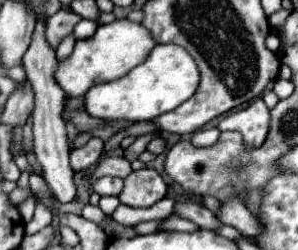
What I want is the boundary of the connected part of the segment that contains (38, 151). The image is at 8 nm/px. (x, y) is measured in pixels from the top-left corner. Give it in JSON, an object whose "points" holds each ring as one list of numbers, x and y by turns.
{"points":[[45,17,37,19,33,41,23,55,23,67,27,71,27,81,33,85,35,93,35,109,33,109,33,139,35,139,35,157,43,169,43,177,57,197,59,203,69,203,75,199,75,185,73,185,73,169,69,167,69,139,65,131,63,121,63,109,65,109,65,93,53,79,53,71,57,67,55,49,45,41]]}

